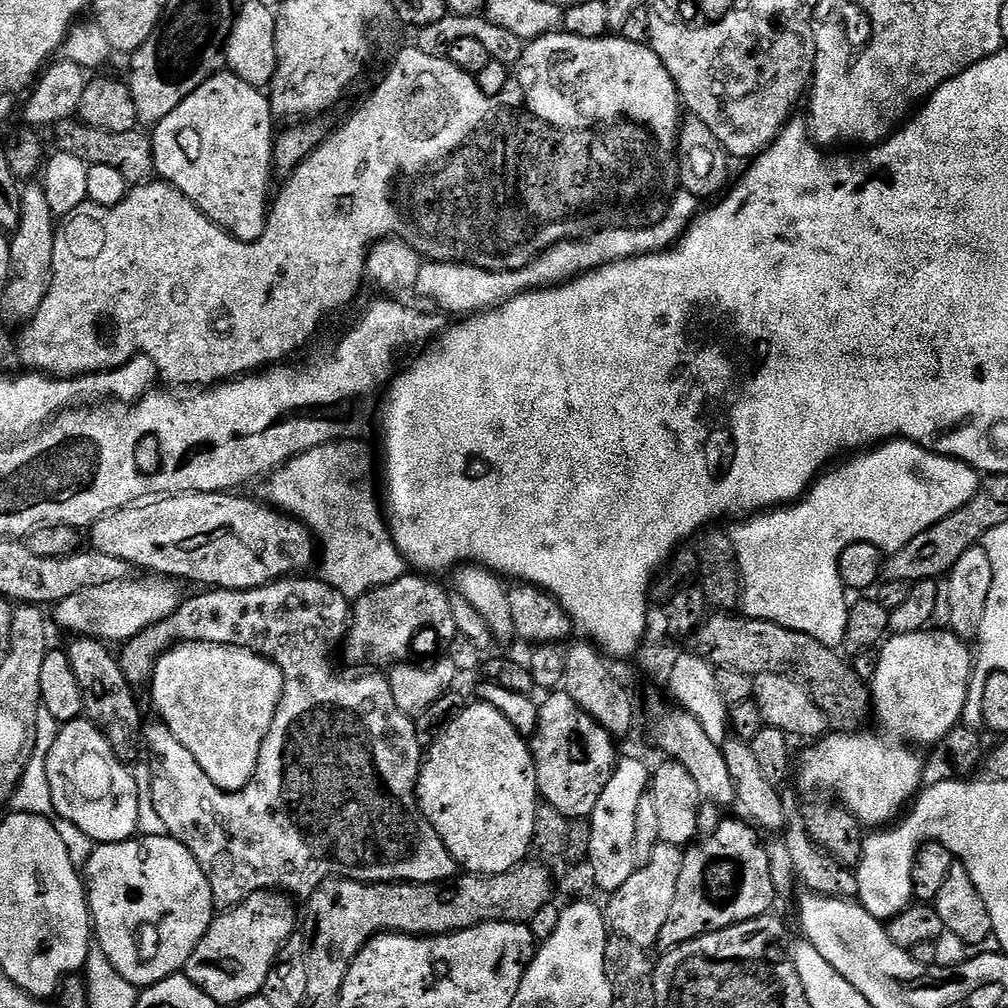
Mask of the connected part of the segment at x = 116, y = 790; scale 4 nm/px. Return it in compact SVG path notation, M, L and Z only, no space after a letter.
M87 718L67 721L59 729L57 741L51 747L46 774L49 775L52 809L59 819L74 822L82 834L86 834L96 844L117 844L123 840L133 839L138 826L138 786L133 769L117 758L110 750L110 742Z

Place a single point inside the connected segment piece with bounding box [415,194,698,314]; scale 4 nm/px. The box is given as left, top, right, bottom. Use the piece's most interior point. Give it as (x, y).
(454, 286)

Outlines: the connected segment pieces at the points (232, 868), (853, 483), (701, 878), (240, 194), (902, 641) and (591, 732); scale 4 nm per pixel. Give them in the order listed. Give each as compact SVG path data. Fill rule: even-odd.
M285 578L282 580L276 580L273 584L267 584L261 588L251 588L250 590L230 590L229 588L221 588L219 590L204 590L201 596L192 596L181 603L180 608L174 614L170 614L170 618L166 618L152 624L145 632L137 634L133 640L127 641L123 645L124 648L121 652L118 652L118 659L122 670L126 674L126 678L130 682L137 682L136 680L147 681L152 675L152 671L156 668L156 661L168 651L169 648L183 642L186 644L230 644L234 648L248 648L252 652L256 652L260 656L266 657L268 660L273 660L274 663L282 670L284 675L284 693L280 699L280 705L276 711L276 717L274 722L270 726L270 734L266 734L266 738L262 742L262 750L258 754L258 766L256 767L256 773L252 775L252 780L245 786L240 792L223 792L218 786L214 786L214 782L210 782L210 778L206 778L206 774L202 770L202 766L198 766L198 762L194 758L194 754L190 754L190 750L186 750L186 746L182 746L182 742L178 742L178 738L174 738L174 734L170 734L170 730L162 722L155 722L156 724L149 723L146 728L146 752L152 755L150 759L150 767L152 769L152 789L154 790L154 806L158 809L158 814L162 817L162 823L166 825L168 835L174 837L178 842L182 842L182 846L186 846L186 850L190 850L190 854L194 854L194 858L198 862L198 866L202 866L202 874L206 874L206 878L210 882L210 890L212 891L212 902L217 909L227 910L230 908L237 908L247 896L254 894L255 892L270 892L277 891L281 894L287 894L289 897L297 898L296 896L304 896L304 898L311 898L318 890L318 886L323 880L331 880L333 878L339 878L341 880L356 880L359 884L442 884L445 883L457 875L458 865L454 857L450 854L450 850L446 850L446 846L442 842L442 838L438 838L438 830L434 830L434 826L430 826L430 822L422 814L420 809L420 803L416 797L416 783L420 780L420 766L422 763L422 746L418 742L416 737L416 721L413 717L402 714L402 710L398 710L398 702L394 702L394 694L390 694L390 682L387 675L381 674L376 670L348 670L352 672L336 672L336 664L332 661L332 651L339 649L343 645L350 627L350 621L352 619L352 604L348 597L343 596L338 590L334 590L329 584L322 578L315 578L316 580L300 580L304 578Z
M889 440L873 447L871 450L865 451L863 454L857 455L856 458L857 460L853 464L844 464L837 472L829 471L827 474L821 475L808 489L803 498L787 506L777 506L771 510L765 510L753 515L751 518L737 523L740 525L736 529L731 529L733 551L740 566L742 612L745 617L753 620L769 620L775 624L781 624L795 632L810 634L810 638L822 642L827 648L839 649L844 642L846 626L848 625L848 609L850 607L850 600L844 597L846 589L840 577L840 555L842 550L846 550L846 546L858 542L870 542L874 546L878 546L880 551L885 554L902 550L902 546L906 546L906 542L910 542L910 538L918 538L918 534L922 534L922 530L930 530L930 526L942 522L942 518L946 518L950 514L954 514L954 510L966 506L966 502L970 502L970 498L974 498L974 494L980 489L982 483L981 473L977 472L975 468L971 468L960 460L955 460L953 456L939 456L936 452L926 450L921 444L915 444L913 440Z
M724 819L714 834L685 851L678 894L674 894L670 918L662 925L662 934L658 934L657 949L677 948L699 936L726 930L773 911L772 903L776 904L778 899L771 882L765 841L751 823L740 820Z
M225 70L218 76L211 76L190 98L162 118L151 129L152 149L156 163L155 175L165 184L172 185L206 218L214 221L219 228L225 228L233 241L241 244L255 244L264 237L264 227L270 215L270 192L268 187L274 177L274 113L269 100L259 88L248 85L242 78Z
M951 630L932 631L893 635L885 639L879 649L880 661L874 678L870 681L870 691L874 720L880 723L884 732L878 733L877 736L868 732L869 730L828 734L817 739L813 743L816 745L801 760L799 757L798 776L800 772L801 786L835 798L857 816L861 825L891 825L901 815L902 809L911 805L925 780L924 760L908 745L908 740L913 740L916 744L936 744L939 740L941 743L950 734L950 730L961 723L960 715L964 712L964 704L966 708L969 703L968 683L972 680L974 667L973 649Z
M556 690L549 696L552 697L550 697L548 701L543 701L543 703L540 704L540 717L538 718L536 734L531 737L530 740L532 757L534 758L534 766L536 767L536 790L539 799L543 801L543 803L545 800L545 802L549 804L549 809L551 809L552 812L562 814L569 821L582 820L591 817L592 811L598 805L598 800L602 796L602 792L606 790L607 783L611 780L612 772L615 770L618 761L618 753L616 754L617 741L601 724L594 722L594 718L590 718L590 714L586 714L582 710L582 706L578 706L578 702L574 702L574 698L570 698L568 692Z

